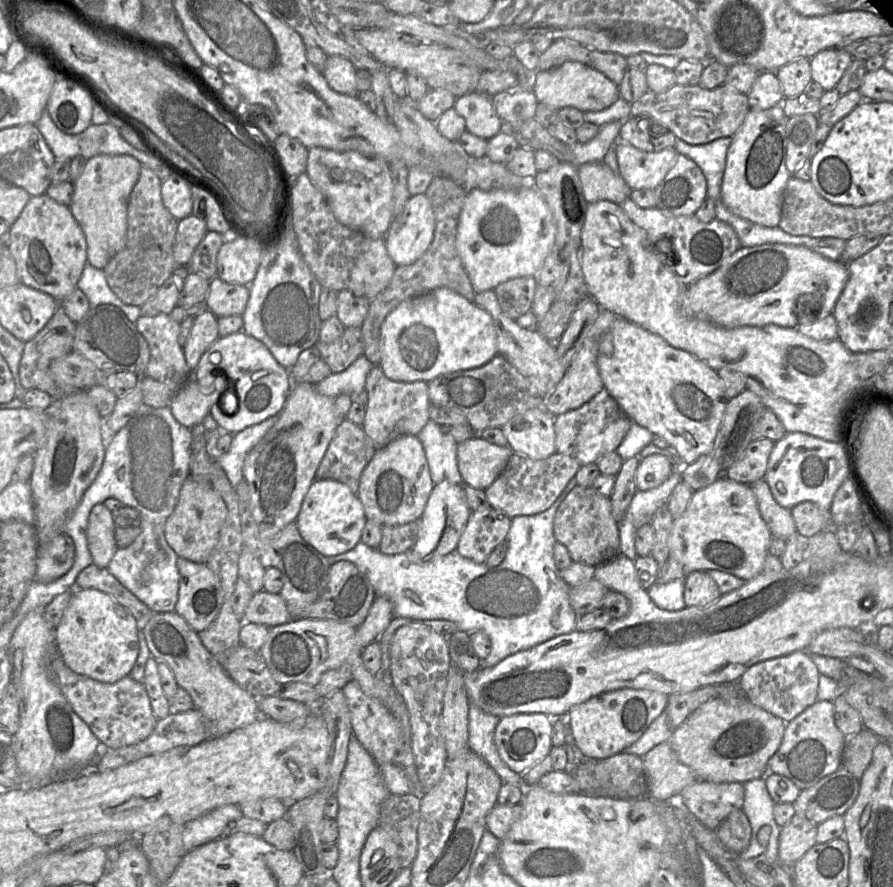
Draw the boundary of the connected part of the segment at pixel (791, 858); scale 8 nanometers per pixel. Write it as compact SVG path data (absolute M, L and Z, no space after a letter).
M794 814L790 821L781 827L778 840L778 862L791 868L814 844L816 844L817 824L803 815Z

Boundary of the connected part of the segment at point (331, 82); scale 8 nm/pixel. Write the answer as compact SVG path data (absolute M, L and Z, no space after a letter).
M338 55L328 56L323 75L329 87L337 93L358 95L358 69L347 58Z

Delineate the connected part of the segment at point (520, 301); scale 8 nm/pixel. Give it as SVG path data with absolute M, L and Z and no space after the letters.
M536 276L513 278L499 284L494 291L502 311L516 320L531 310L537 285Z

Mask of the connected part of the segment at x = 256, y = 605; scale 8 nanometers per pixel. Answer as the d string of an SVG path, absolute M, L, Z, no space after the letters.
M264 589L254 593L242 618L244 622L262 624L270 628L291 621L291 616L284 599L279 593L269 593Z

